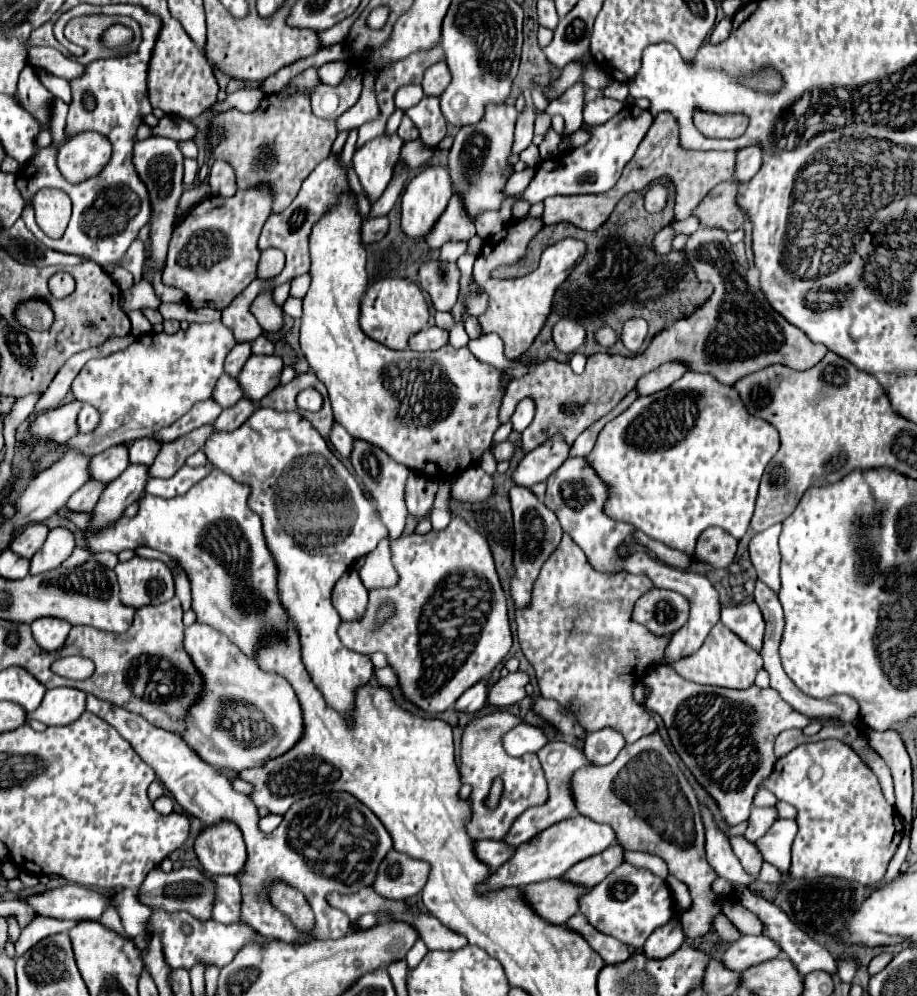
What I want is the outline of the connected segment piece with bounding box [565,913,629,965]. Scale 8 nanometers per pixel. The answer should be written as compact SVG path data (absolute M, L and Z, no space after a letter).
M579 913L573 915L565 923L565 927L579 933L591 945L591 949L595 949L603 957L603 961L607 965L619 965L629 959L629 949L625 945L621 945L621 941L617 941L615 937L609 937L605 933L597 933L597 929L593 929L589 923L585 923L585 919Z

